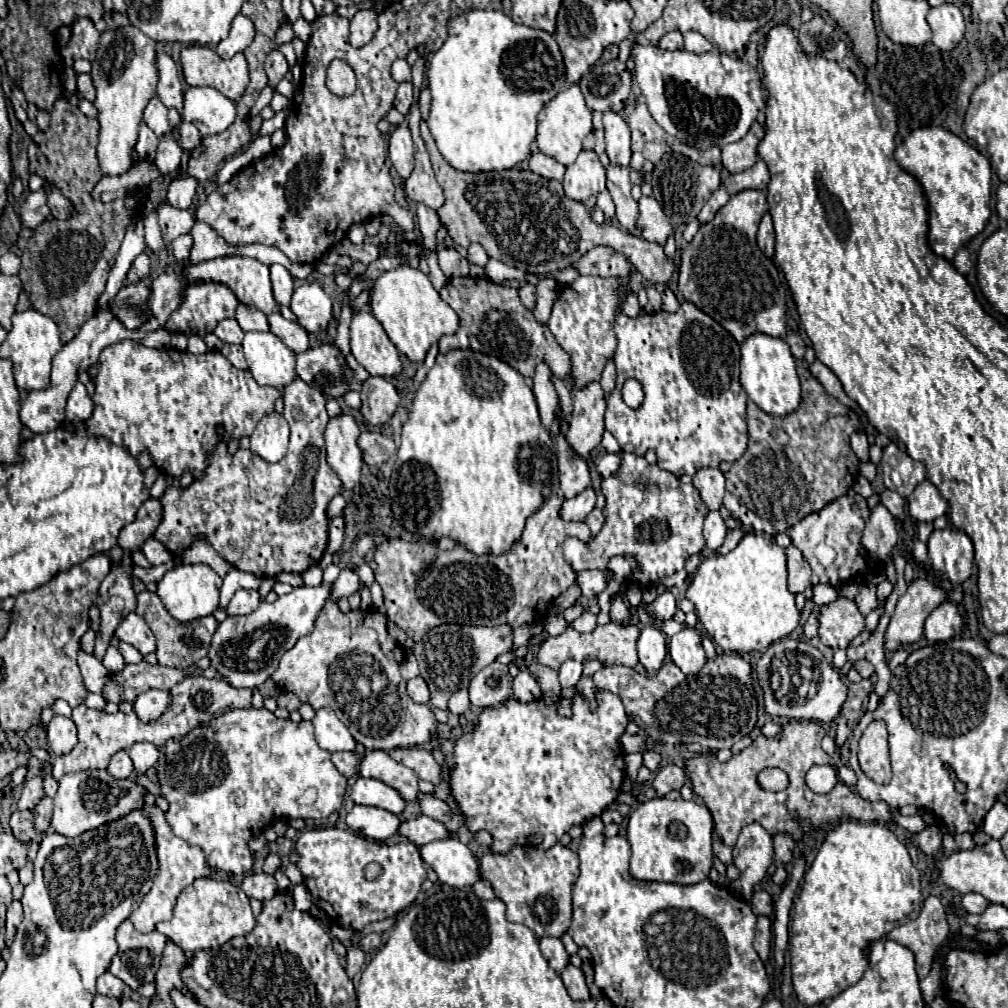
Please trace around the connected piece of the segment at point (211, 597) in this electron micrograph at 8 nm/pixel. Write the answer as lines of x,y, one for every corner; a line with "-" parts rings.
180,565
168,571
162,581
158,581
158,595
168,609
168,613
182,621
188,623
192,619
200,619
206,615
212,615
218,609
218,595
222,587
222,577
214,573
208,565

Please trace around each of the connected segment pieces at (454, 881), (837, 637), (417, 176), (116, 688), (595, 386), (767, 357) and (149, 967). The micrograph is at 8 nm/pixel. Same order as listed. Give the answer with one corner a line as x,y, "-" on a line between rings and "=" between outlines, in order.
456,837
426,843
420,855
438,873
438,879
450,887
470,887
480,877
476,857
=
838,597
818,615
818,639
832,649
846,649
862,631
864,617
852,599
=
414,107
410,111
410,131
412,131
414,147
416,147
416,167
404,183
404,193
414,203
424,203
430,209
438,209
444,203
444,195
442,195
440,185
434,179
434,171
430,165
430,157
424,147
424,141
420,137
418,123
420,123
420,113
=
142,661
138,665
126,665
122,671
112,675
112,679
106,685
102,695
106,701
134,703
134,699
148,689
170,691
176,683
180,683
184,679
186,673
194,673
194,671
196,671
196,667
190,667
188,671
178,671
178,669
170,669
170,667
162,667
162,665
150,665
146,661
=
590,383
574,395
574,415
566,431
574,455
588,457
600,443
604,431
604,409
606,401
600,383
=
754,333
742,343
740,357
740,383
764,413
770,415
788,415
800,405
800,379
796,373
796,359
790,353
790,347
780,337
770,337
764,333
=
126,919
116,931
116,941
120,949
108,971
122,979
132,991
154,981
168,939
158,931
140,933
134,929
132,921

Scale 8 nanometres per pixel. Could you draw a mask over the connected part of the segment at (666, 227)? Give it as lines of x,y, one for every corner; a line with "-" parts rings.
644,197
638,201
640,215
638,215
638,225
642,229
642,237
646,241
666,245
666,239
674,235
670,219
664,215
662,207
654,197

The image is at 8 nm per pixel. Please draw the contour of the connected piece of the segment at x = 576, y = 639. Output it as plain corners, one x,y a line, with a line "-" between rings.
608,623
606,625
598,625
594,631
590,633
580,633
576,631
572,625
566,629
566,633
556,635
556,637
548,637
540,649
538,649
538,663
552,667
552,669
560,669
560,665
572,657
578,661
586,661
586,659
600,659
604,661
604,665
626,665
626,667
634,667
638,663
638,655
636,655
636,641
640,635
640,627
638,625
618,625
618,623

